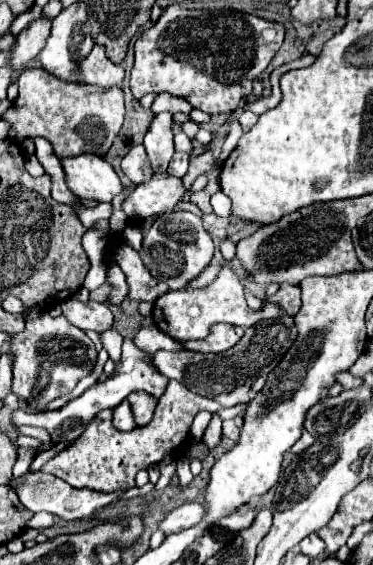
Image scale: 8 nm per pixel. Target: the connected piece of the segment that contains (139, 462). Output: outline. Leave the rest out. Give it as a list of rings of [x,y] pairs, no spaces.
[[[170,380],[166,392],[158,400],[154,418],[150,424],[142,428],[134,428],[130,432],[120,432],[112,428],[112,410],[102,410],[84,430],[84,434],[58,450],[54,458],[50,458],[42,470],[48,474],[54,474],[56,478],[62,478],[74,488],[90,488],[98,492],[114,492],[118,488],[132,488],[134,476],[138,470],[148,468],[152,464],[158,464],[164,456],[176,456],[176,448],[182,446],[182,442],[188,440],[188,432],[192,426],[194,416],[200,410],[208,410],[210,414],[216,414],[222,406],[218,402],[212,402],[212,398],[192,394],[190,390],[177,380]]]

